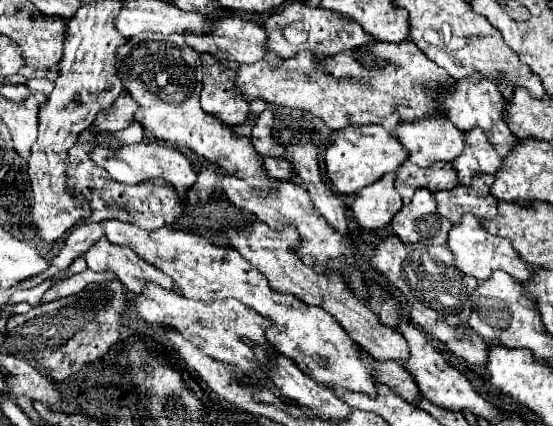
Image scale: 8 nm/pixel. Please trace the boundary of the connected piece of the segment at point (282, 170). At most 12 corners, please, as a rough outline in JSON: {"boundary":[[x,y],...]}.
{"boundary":[[265,158],[271,178],[293,180],[295,170],[285,160]]}

